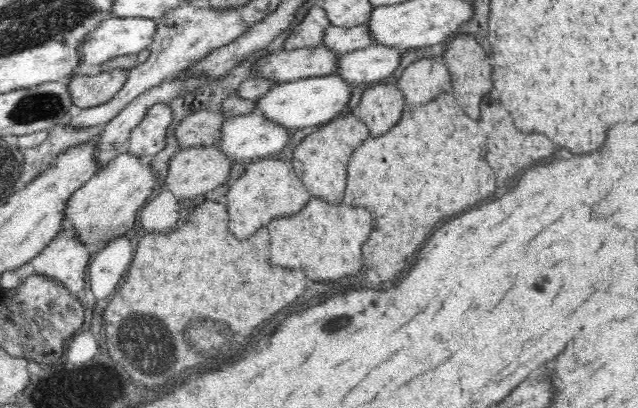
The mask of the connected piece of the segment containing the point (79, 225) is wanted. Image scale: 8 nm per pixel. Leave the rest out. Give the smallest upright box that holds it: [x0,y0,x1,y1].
[63,153,158,246]

